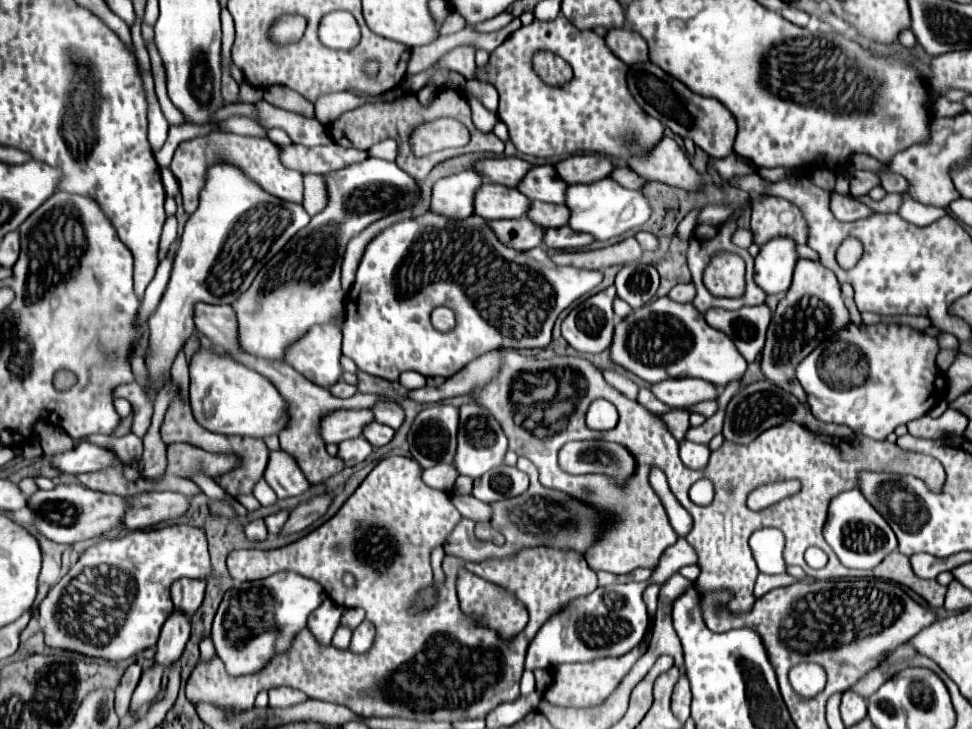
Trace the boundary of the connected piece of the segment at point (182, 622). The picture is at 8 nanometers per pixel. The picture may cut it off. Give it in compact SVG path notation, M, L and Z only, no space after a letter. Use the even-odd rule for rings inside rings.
M174 609L174 613L166 619L160 639L158 639L158 651L156 651L156 663L162 663L166 669L170 669L172 663L176 663L188 643L190 637L190 617L186 617L184 611Z

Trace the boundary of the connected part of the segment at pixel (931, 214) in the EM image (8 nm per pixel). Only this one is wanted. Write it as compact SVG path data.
M904 197L904 203L898 211L898 215L918 227L926 227L934 221L938 221L940 217L946 215L946 209L940 209L940 207L932 207L932 205L922 205L910 197Z

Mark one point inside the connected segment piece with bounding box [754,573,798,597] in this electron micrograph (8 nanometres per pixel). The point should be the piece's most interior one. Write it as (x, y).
(764, 583)

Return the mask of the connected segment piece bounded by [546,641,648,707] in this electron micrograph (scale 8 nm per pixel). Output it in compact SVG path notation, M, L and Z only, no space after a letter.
M642 641L638 649L632 649L622 657L604 657L588 663L570 663L556 667L552 671L552 683L548 685L546 699L562 707L590 707L602 703L612 693L612 689L622 681L622 677L626 675L626 667L632 667L632 663L636 663L638 657L645 653L647 643L648 641Z

